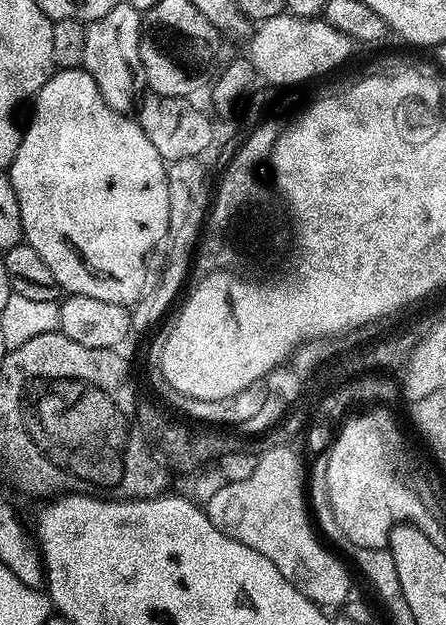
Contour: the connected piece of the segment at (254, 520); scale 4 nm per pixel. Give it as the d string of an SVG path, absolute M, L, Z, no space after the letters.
M276 448L273 452L258 455L257 468L253 468L253 472L245 480L224 482L220 490L213 492L211 499L205 503L207 518L221 532L225 532L225 536L241 540L241 544L249 544L249 548L261 552L261 556L266 556L268 560L273 560L277 572L281 572L281 576L285 576L285 580L293 584L297 592L301 592L316 606L339 608L352 593L351 578L347 575L346 568L325 547L319 546L306 512L299 510L303 506L303 474L299 471L298 456L296 451L286 448Z

